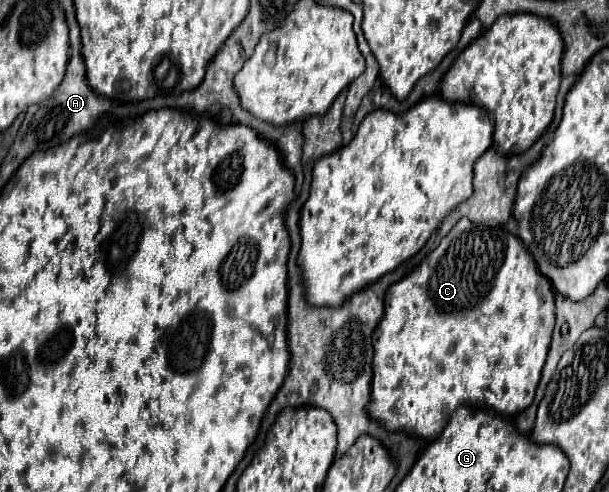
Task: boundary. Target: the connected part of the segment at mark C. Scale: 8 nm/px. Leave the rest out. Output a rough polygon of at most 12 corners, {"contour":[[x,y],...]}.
{"contour":[[461,219],[393,283],[369,413],[441,435],[535,397],[555,293]]}

